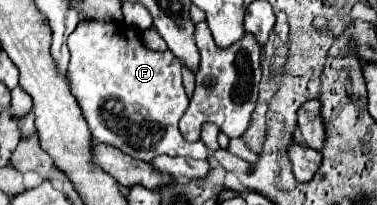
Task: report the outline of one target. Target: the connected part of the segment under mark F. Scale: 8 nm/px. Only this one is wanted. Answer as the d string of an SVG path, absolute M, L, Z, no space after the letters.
M85 20L67 38L71 64L67 70L71 92L77 98L83 116L89 124L89 130L95 142L105 142L137 160L153 160L159 154L175 156L175 148L183 146L183 136L179 132L179 118L189 106L190 99L181 82L181 60L173 52L155 52L149 50L139 34L123 22L97 22Z

